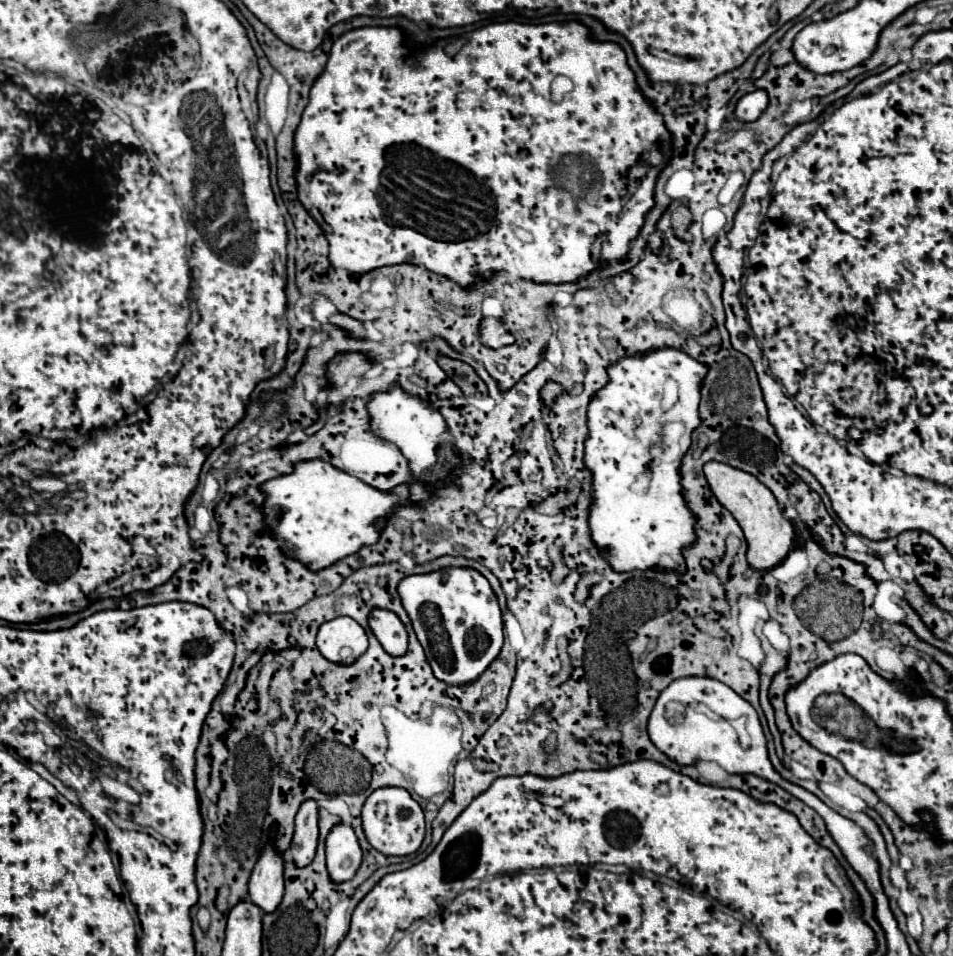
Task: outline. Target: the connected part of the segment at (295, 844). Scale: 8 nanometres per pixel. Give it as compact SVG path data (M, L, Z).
M305 801L295 817L295 833L291 841L291 859L297 867L307 867L317 851L317 803Z

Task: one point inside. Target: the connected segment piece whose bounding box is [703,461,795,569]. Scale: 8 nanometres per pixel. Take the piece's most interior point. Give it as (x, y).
(770, 536)

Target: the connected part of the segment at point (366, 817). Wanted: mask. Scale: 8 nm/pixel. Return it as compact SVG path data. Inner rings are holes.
M385 787L373 791L363 805L363 831L373 849L385 855L409 855L415 853L425 837L425 821L423 809L405 789Z

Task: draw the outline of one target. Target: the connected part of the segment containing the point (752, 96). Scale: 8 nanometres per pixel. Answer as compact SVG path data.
M755 89L753 93L747 93L747 95L743 95L743 97L737 101L733 115L735 115L735 119L745 121L745 123L757 121L759 115L767 109L767 105L769 105L767 91L765 91L765 89Z

